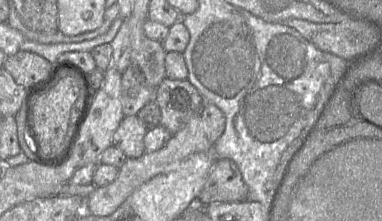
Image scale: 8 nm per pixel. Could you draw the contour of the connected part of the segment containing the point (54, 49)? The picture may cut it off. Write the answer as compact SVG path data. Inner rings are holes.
M119 16L112 22L109 30L92 40L79 43L42 44L26 40L20 46L20 50L38 54L47 59L52 65L58 62L58 57L66 52L91 52L102 44L110 44L119 31L124 19Z

